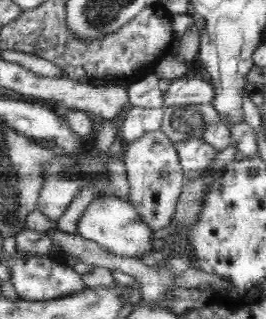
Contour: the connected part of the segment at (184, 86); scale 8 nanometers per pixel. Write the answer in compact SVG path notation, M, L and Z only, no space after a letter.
M199 75L185 76L171 81L168 89L163 92L162 107L171 105L193 105L211 103L215 97L211 82L204 81Z

